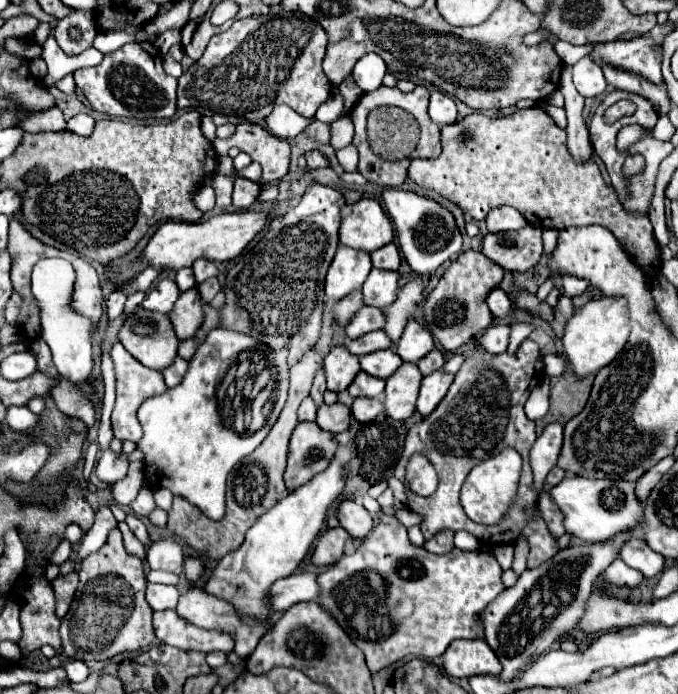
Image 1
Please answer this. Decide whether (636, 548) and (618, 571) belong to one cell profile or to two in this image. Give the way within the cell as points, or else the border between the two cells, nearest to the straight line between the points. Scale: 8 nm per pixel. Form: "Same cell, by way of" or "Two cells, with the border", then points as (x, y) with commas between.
Two cells, with the border (619, 557), (622, 558), (622, 560), (624, 560), (624, 562), (628, 566), (630, 566), (630, 568), (640, 570), (640, 572), (645, 576), (645, 578)

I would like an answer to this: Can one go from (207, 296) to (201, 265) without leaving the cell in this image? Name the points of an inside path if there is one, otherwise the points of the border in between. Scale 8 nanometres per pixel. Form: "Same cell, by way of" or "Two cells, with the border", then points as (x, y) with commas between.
Two cells, with the border (197, 285), (202, 284), (202, 282), (208, 281), (208, 278), (220, 276)

